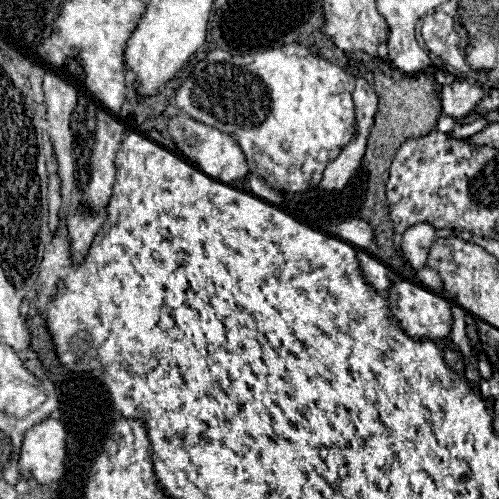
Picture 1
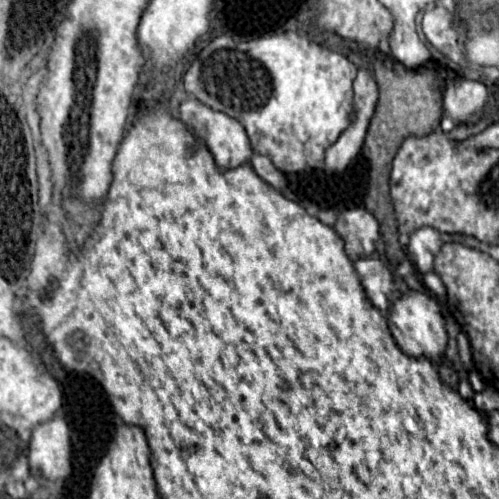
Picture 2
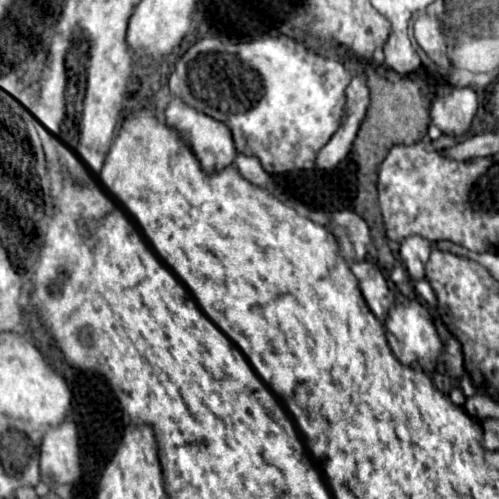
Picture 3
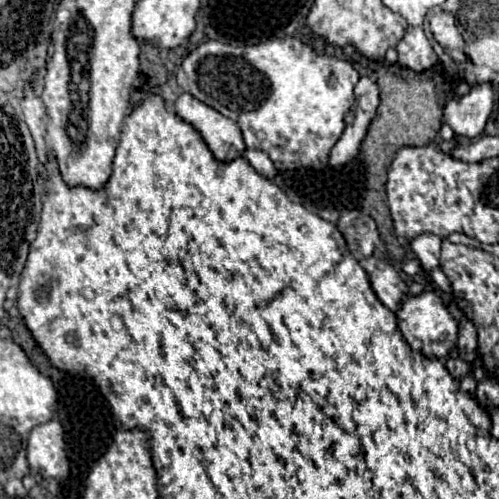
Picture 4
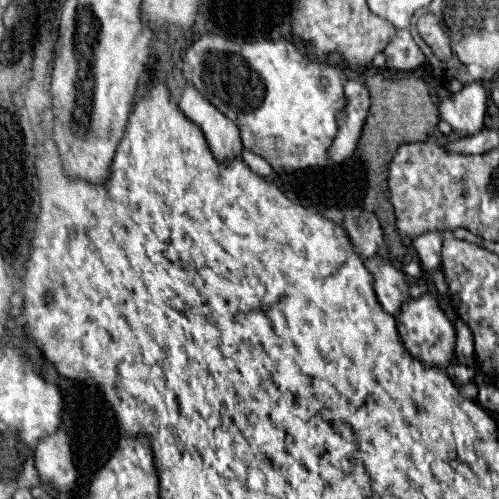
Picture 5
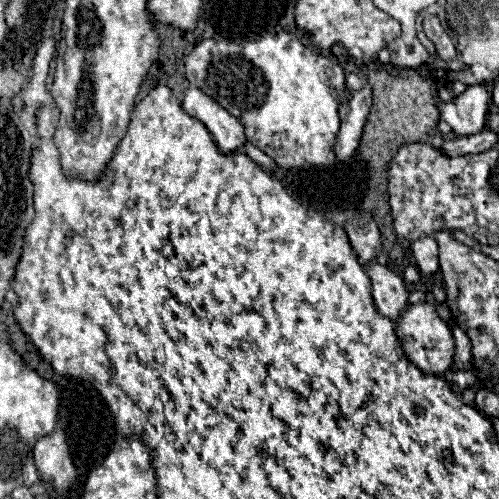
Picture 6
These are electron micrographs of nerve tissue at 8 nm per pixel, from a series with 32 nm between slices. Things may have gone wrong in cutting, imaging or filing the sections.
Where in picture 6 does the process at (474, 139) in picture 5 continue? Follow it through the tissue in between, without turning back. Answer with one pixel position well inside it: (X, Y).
(479, 144)

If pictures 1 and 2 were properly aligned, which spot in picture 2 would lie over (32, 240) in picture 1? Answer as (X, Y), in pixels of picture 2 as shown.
(23, 239)

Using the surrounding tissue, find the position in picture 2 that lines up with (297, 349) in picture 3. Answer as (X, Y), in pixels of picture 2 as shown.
(298, 343)

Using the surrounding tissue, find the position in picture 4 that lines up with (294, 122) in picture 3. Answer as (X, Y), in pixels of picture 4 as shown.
(303, 121)

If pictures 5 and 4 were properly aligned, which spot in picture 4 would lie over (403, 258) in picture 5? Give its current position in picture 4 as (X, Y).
(402, 259)

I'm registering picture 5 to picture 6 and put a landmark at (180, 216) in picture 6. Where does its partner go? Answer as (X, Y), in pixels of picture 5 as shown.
(181, 222)

